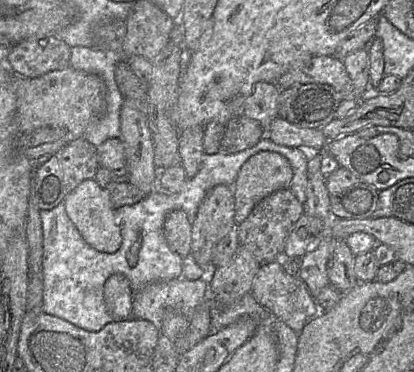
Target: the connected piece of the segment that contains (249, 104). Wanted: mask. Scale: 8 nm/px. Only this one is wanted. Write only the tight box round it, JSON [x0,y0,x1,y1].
[241,82,281,130]

